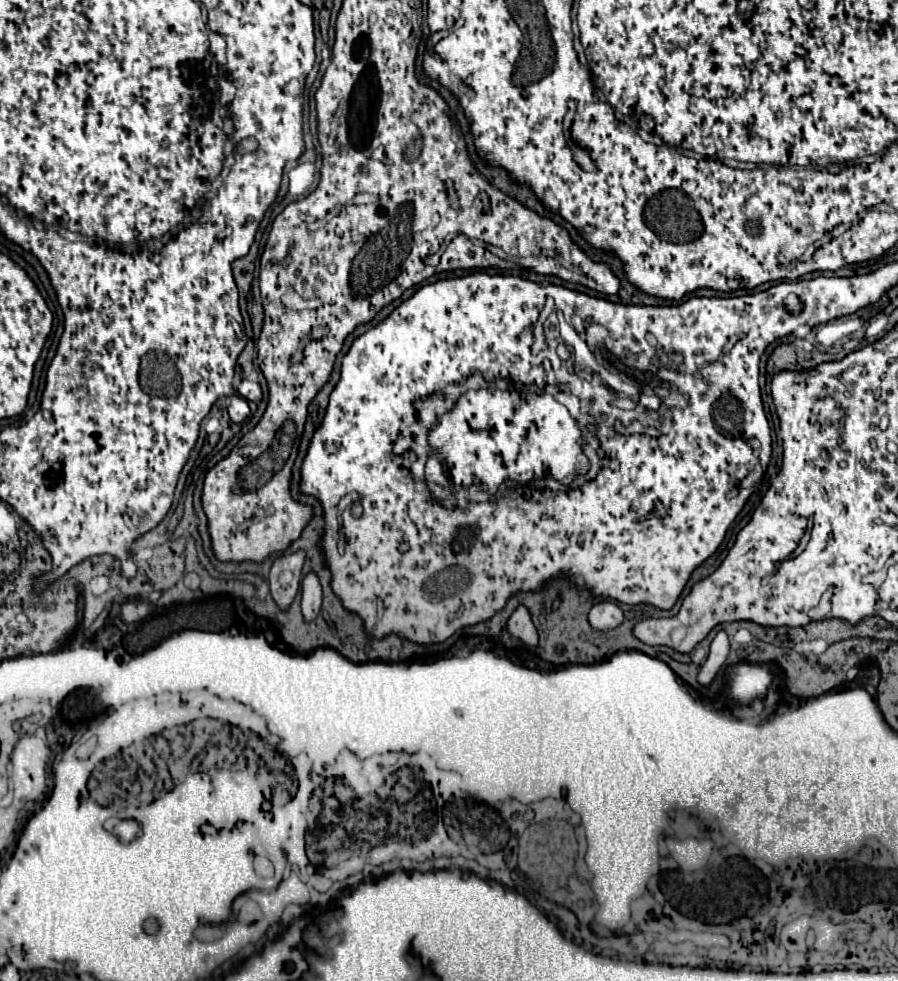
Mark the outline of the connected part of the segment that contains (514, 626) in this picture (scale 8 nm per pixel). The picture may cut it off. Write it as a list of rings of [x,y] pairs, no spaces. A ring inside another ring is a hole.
[[[518,605],[518,609],[512,613],[510,621],[508,621],[508,631],[510,635],[518,637],[520,641],[524,641],[526,645],[538,645],[538,633],[536,633],[536,627],[530,619],[530,613],[524,605]]]

